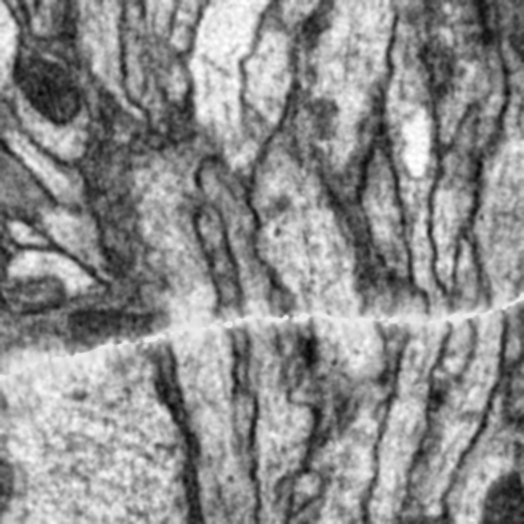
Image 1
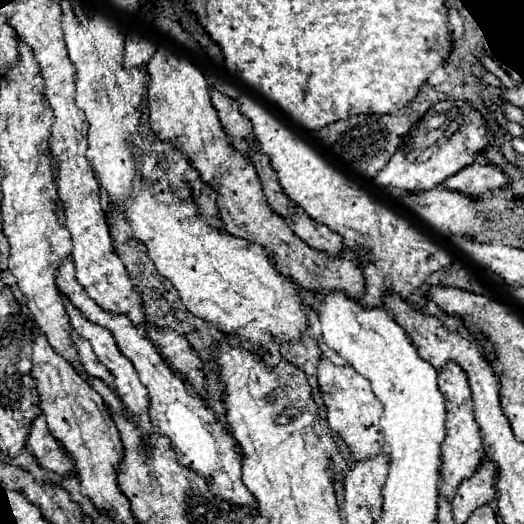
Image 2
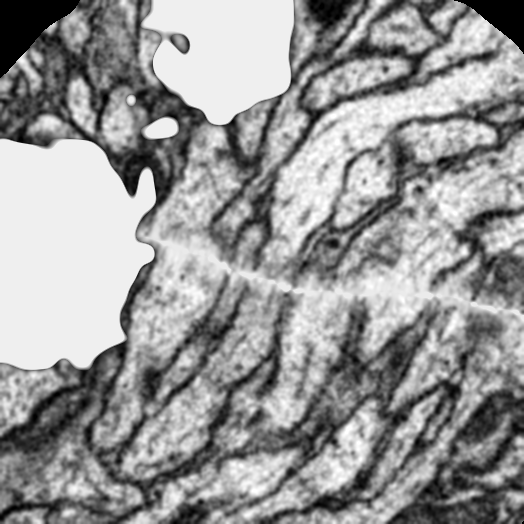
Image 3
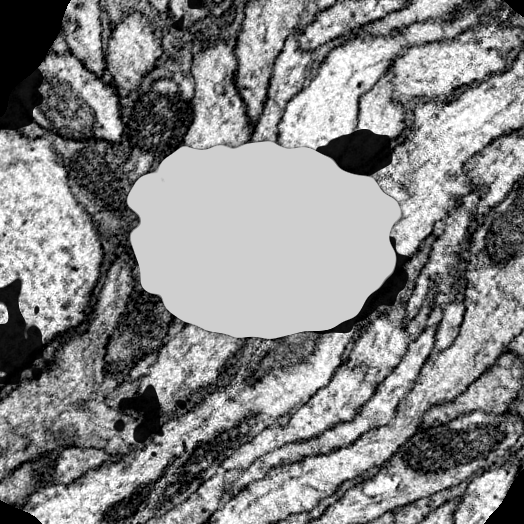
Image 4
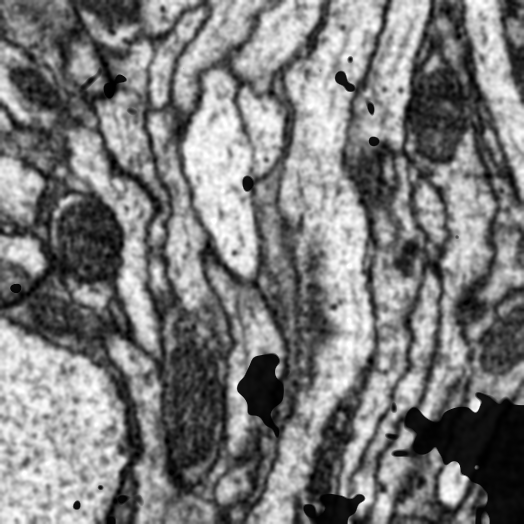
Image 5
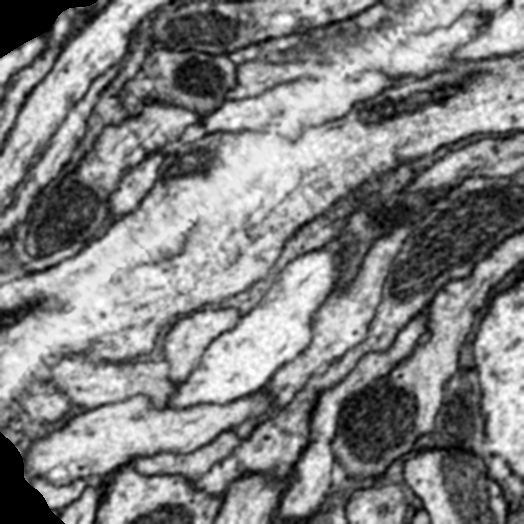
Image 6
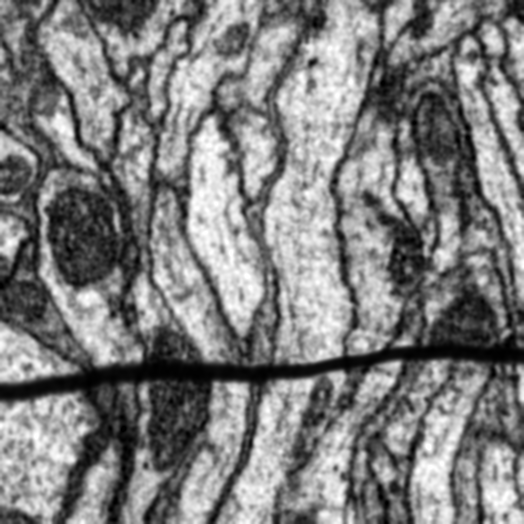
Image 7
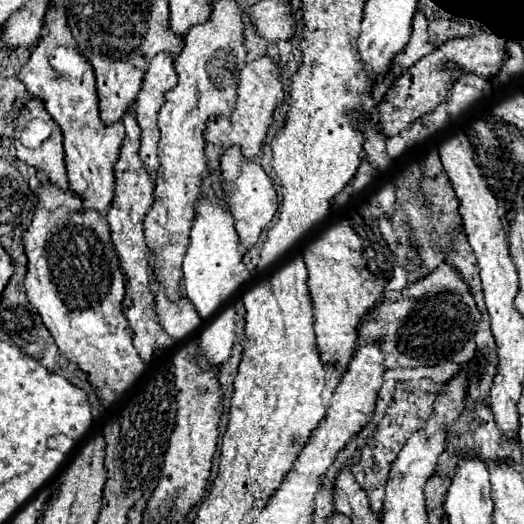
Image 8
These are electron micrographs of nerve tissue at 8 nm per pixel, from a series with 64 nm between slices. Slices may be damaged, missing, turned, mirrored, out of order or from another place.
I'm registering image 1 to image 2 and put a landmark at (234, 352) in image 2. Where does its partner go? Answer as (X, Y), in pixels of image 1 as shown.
(336, 189)

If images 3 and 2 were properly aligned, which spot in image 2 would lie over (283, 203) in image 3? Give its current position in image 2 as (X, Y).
(360, 306)

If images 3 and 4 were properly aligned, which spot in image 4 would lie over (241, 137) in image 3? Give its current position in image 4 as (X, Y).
(253, 76)

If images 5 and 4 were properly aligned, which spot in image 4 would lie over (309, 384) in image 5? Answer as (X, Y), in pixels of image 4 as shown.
(254, 369)

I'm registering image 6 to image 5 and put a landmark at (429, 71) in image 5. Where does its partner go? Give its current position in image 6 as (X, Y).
(29, 252)

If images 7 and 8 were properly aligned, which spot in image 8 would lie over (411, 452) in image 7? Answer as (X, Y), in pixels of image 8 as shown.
(387, 493)

